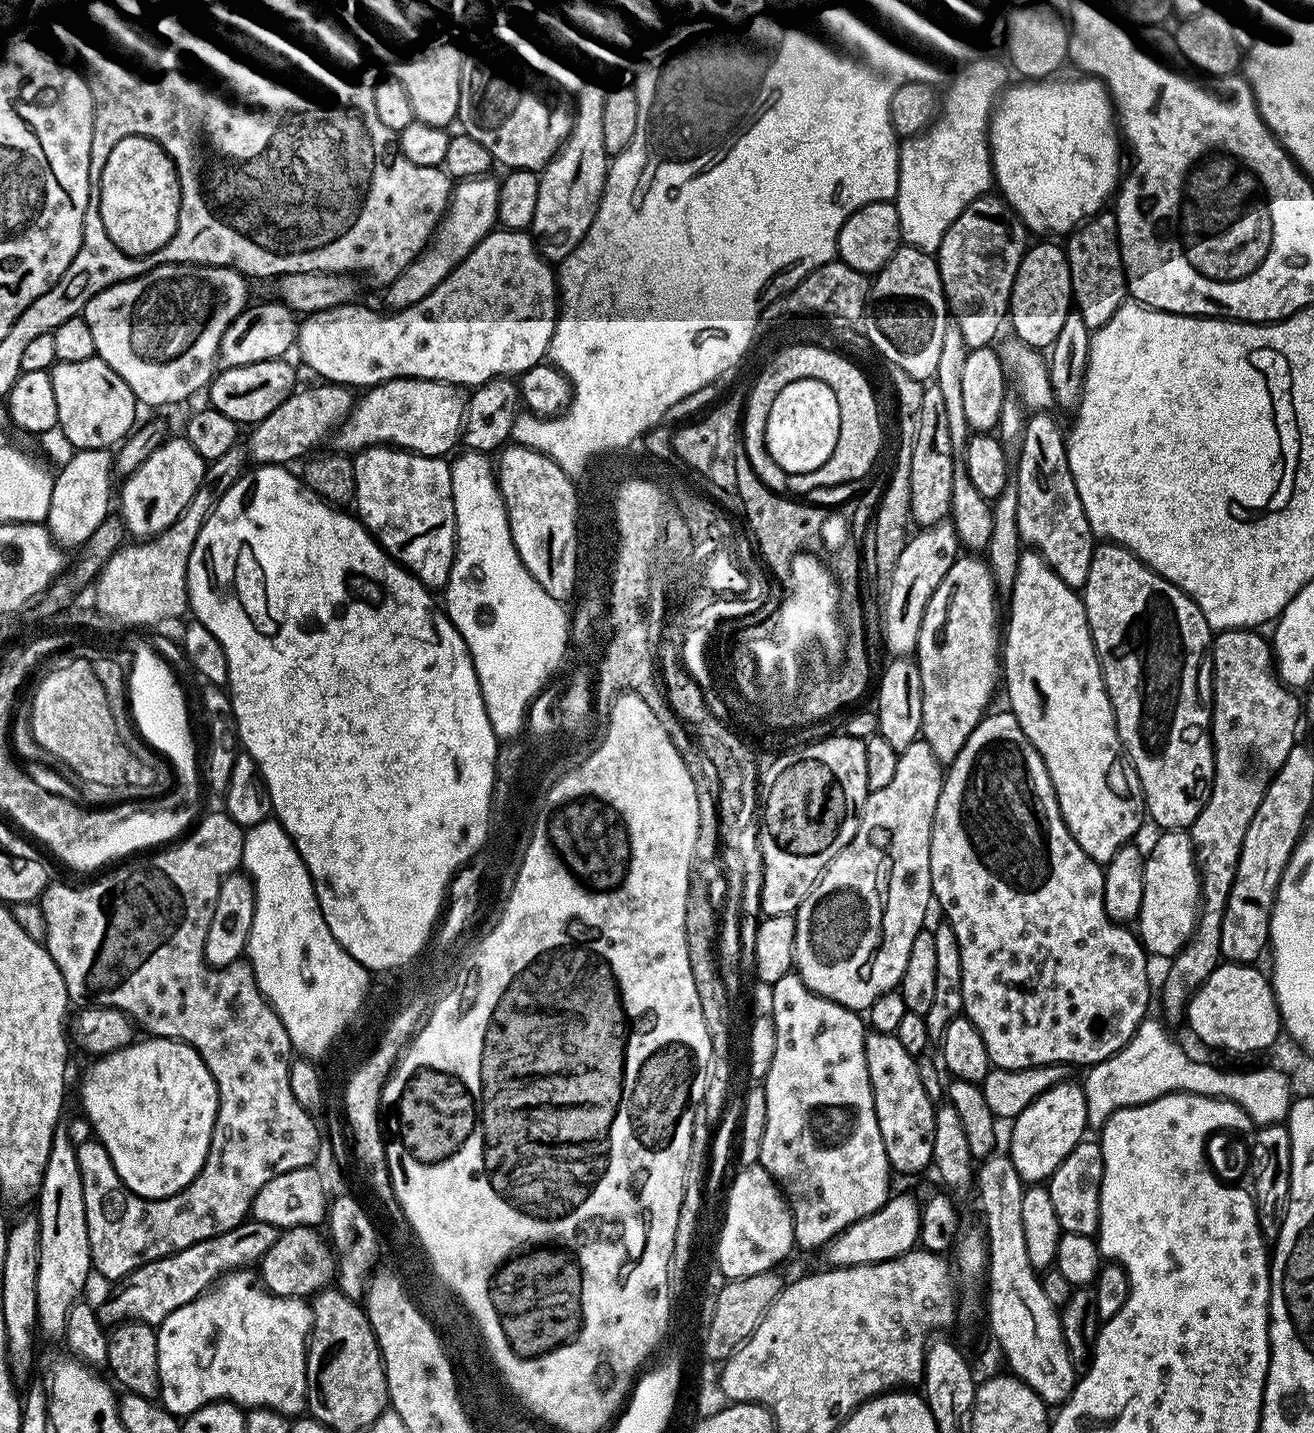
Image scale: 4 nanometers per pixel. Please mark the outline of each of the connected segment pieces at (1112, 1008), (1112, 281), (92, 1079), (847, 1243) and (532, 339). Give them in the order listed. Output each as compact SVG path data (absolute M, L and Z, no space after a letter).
M993 711L985 715L980 725L970 734L970 738L966 738L958 758L954 758L952 763L947 765L944 785L938 794L938 806L934 810L930 838L932 894L935 903L940 903L940 908L944 911L943 919L952 927L958 938L958 950L962 954L963 1015L967 1016L970 1022L974 1022L978 1034L982 1034L982 1042L986 1042L986 1054L990 1054L993 1065L1010 1070L1022 1070L1043 1064L1091 1066L1122 1050L1122 1046L1126 1046L1136 1027L1149 1015L1147 955L1139 935L1131 927L1116 924L1106 914L1103 867L1095 864L1086 854L1086 850L1082 850L1082 846L1074 842L1070 830L1066 830L1066 822L1060 813L1050 774L1038 750L1034 750L1030 738L1026 738L1022 726L1011 711L1003 711Z
M1115 211L1097 212L1092 219L1075 229L1067 240L1066 255L1072 279L1074 308L1082 314L1082 322L1086 322L1088 329L1095 330L1110 322L1110 318L1114 318L1114 310L1118 310L1118 306L1126 299L1124 263L1120 257Z
M143 1038L137 1039L122 1050L114 1050L105 1056L97 1056L91 1061L92 1065L85 1070L84 1077L80 1080L80 1104L84 1107L81 1108L83 1115L87 1116L88 1121L92 1124L95 1139L99 1140L106 1150L114 1170L118 1174L118 1178L122 1178L124 1185L134 1194L138 1194L147 1200L161 1200L181 1192L202 1170L202 1166L206 1162L206 1154L210 1150L210 1138L214 1130L216 1111L220 1105L220 1099L218 1098L216 1079L210 1074L206 1062L202 1062L200 1055L191 1046L185 1044L183 1040L144 1039L148 1040L143 1040Z
M889 1195L888 1201L874 1214L854 1222L846 1230L840 1232L832 1241L824 1245L825 1265L833 1268L849 1268L859 1264L877 1264L890 1258L905 1256L917 1247L920 1239L921 1201L912 1196Z
M493 230L422 302L388 314L392 316L379 316L374 309L356 303L309 312L299 321L295 351L300 351L305 366L317 372L321 381L347 384L356 390L403 376L475 386L495 376L519 377L547 357L558 315L558 276L527 231Z

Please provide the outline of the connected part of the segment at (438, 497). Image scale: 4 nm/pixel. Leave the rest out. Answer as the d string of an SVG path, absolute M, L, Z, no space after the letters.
M377 446L355 453L352 465L356 479L354 508L360 523L397 564L417 576L429 590L443 589L456 556L456 515L449 461Z

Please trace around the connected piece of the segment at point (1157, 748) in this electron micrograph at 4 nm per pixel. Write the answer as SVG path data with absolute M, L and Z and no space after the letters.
M1100 542L1092 549L1092 561L1090 562L1090 578L1086 578L1082 589L1082 599L1086 618L1090 626L1092 641L1096 647L1096 657L1100 659L1100 672L1104 676L1104 688L1114 710L1116 729L1120 735L1121 745L1127 755L1132 769L1138 774L1140 789L1144 795L1144 806L1149 821L1153 820L1160 830L1167 829L1191 829L1192 823L1202 814L1202 806L1210 798L1212 779L1216 773L1216 753L1212 747L1212 734L1210 731L1210 712L1206 707L1206 698L1212 694L1212 661L1210 649L1214 639L1213 629L1208 627L1202 610L1193 602L1178 586L1174 586L1166 578L1162 578L1153 568L1143 564L1135 554L1120 544Z

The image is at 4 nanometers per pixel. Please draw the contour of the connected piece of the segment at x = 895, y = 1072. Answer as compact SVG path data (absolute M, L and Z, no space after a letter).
M869 1031L864 1037L866 1042L866 1062L870 1074L870 1086L874 1094L874 1110L878 1114L878 1130L882 1130L882 1142L886 1146L889 1165L900 1172L920 1172L931 1165L934 1154L934 1102L922 1086L918 1074L917 1057L906 1052L898 1038L891 1032Z

